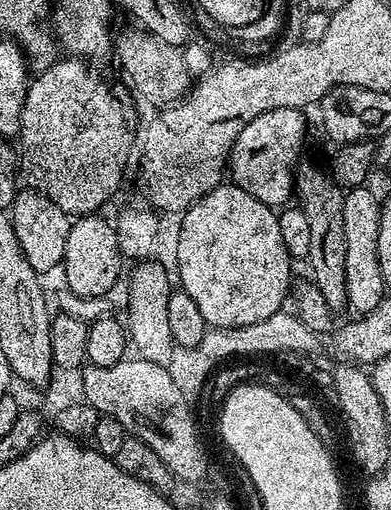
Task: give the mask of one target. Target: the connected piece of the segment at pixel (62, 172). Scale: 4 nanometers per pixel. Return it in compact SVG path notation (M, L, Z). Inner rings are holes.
M82 59L57 60L27 83L17 135L26 185L40 190L61 212L82 216L102 211L123 176L131 134L119 98Z

